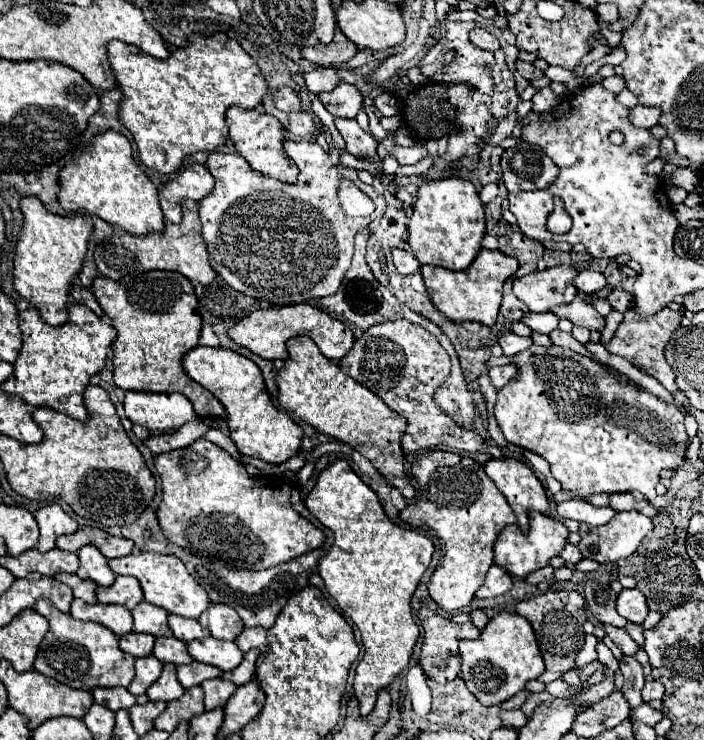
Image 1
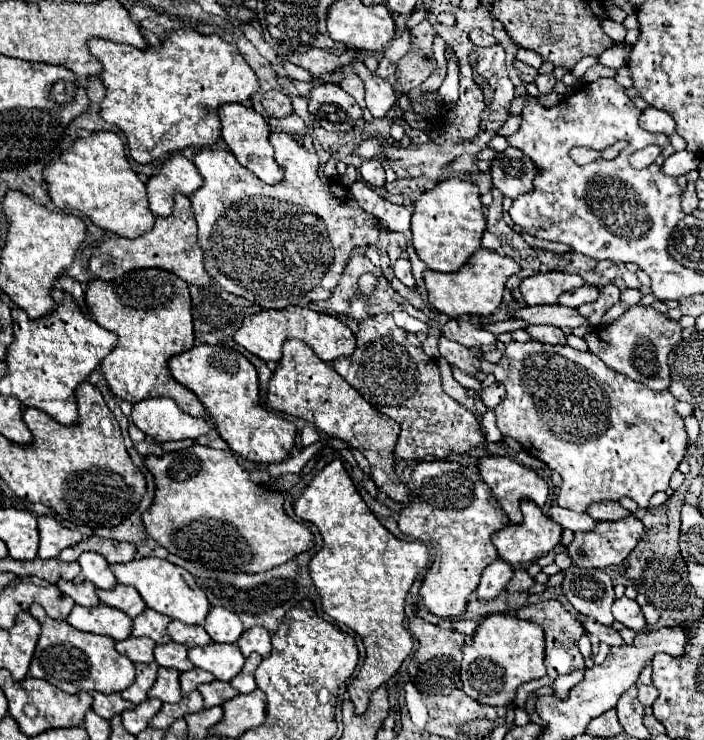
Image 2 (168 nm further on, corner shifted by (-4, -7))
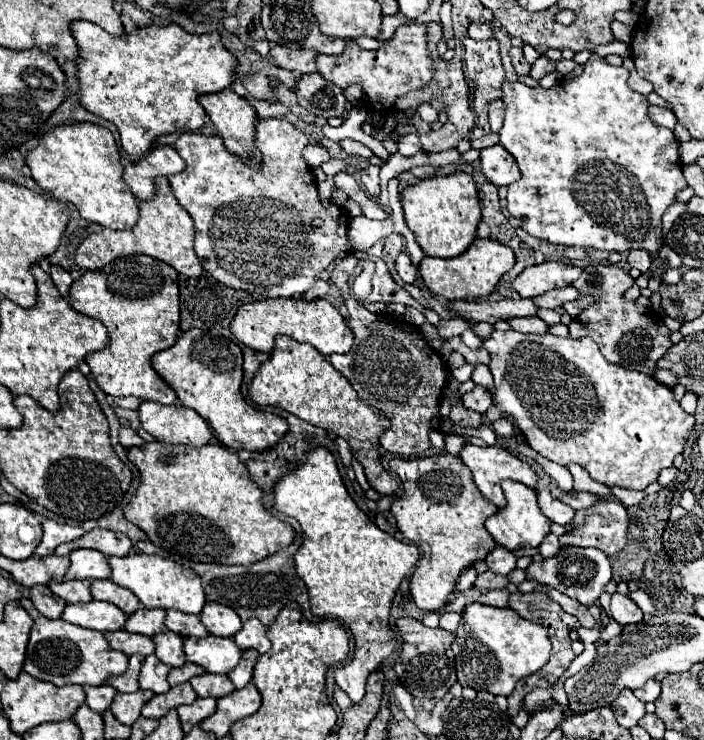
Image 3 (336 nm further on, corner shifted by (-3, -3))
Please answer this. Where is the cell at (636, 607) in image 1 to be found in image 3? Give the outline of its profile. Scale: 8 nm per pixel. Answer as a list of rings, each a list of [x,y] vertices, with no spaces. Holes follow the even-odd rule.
[[[617,592],[611,596],[609,616],[611,616],[615,622],[619,622],[621,626],[637,624],[637,622],[643,620],[643,612],[639,610],[639,606],[637,606],[631,598],[627,598],[627,596],[623,596],[623,594],[617,594]]]

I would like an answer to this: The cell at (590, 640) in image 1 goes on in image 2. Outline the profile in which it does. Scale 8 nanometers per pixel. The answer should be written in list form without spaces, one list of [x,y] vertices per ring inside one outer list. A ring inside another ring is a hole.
[[[578,668],[578,670],[574,670],[572,674],[566,674],[566,676],[558,676],[556,680],[554,680],[554,694],[556,696],[564,696],[564,692],[568,692],[574,684],[578,684],[578,680],[582,678],[582,674],[584,674],[584,670],[586,668]]]

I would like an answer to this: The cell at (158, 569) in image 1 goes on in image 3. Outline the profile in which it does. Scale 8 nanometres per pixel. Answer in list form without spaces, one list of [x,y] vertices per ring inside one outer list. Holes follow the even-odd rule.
[[[133,554],[125,558],[111,556],[109,566],[113,570],[111,580],[123,588],[129,588],[145,608],[177,608],[185,614],[201,614],[205,606],[205,592],[201,586],[201,578],[191,570],[183,568],[181,564],[149,554]]]

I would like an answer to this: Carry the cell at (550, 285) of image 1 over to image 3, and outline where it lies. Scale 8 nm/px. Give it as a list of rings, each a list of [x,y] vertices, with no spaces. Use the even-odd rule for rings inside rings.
[[[543,262],[525,268],[513,280],[513,288],[521,294],[521,298],[533,298],[553,288],[569,286],[573,280],[581,276],[581,272],[583,272],[581,268],[563,262]]]

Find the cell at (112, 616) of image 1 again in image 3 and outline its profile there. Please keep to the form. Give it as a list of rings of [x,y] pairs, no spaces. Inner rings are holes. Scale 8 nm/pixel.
[[[79,602],[79,604],[67,604],[61,616],[65,622],[71,622],[75,626],[85,626],[99,632],[113,632],[121,630],[127,616],[109,602]]]

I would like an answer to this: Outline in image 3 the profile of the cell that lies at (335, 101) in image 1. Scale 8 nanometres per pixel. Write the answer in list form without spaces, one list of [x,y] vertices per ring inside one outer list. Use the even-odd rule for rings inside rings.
[[[317,72],[313,74],[305,74],[297,80],[295,86],[295,96],[297,102],[323,118],[343,118],[345,116],[345,96],[343,90],[337,88],[333,82],[323,80]]]

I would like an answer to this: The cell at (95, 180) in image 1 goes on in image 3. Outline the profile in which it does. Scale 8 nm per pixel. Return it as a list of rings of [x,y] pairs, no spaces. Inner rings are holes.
[[[91,122],[63,124],[49,130],[37,148],[29,150],[25,162],[31,170],[31,178],[53,198],[71,202],[87,222],[101,224],[111,230],[127,230],[139,216],[139,204],[133,192],[125,186],[119,162],[119,152],[113,134]]]

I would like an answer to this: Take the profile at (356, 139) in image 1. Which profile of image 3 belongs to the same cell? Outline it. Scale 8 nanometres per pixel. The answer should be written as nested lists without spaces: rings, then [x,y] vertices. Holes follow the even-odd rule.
[[[367,166],[361,172],[361,182],[367,188],[367,192],[377,198],[379,196],[379,166]]]

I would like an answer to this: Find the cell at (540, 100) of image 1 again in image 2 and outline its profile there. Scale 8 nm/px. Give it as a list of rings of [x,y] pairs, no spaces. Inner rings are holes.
[[[550,74],[550,76],[538,76],[536,78],[536,82],[534,82],[536,86],[538,86],[538,90],[540,90],[540,94],[550,94],[552,92],[552,88],[554,88],[554,84],[556,84],[556,78]]]

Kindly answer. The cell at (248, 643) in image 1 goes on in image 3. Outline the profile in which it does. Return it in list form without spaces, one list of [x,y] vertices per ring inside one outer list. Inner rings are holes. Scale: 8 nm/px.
[[[251,618],[243,624],[243,628],[233,636],[233,640],[237,642],[237,646],[241,650],[249,650],[249,648],[255,648],[259,654],[265,654],[269,648],[271,648],[271,642],[267,640],[265,636],[265,626],[257,620],[257,618]]]

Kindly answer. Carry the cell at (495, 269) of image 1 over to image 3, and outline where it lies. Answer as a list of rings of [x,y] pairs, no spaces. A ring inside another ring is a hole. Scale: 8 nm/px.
[[[475,238],[471,242],[471,246],[455,258],[433,258],[433,256],[425,256],[419,262],[419,274],[425,280],[425,286],[429,288],[429,292],[443,296],[445,300],[465,300],[465,298],[481,298],[481,296],[489,296],[499,278],[511,270],[515,264],[515,254],[509,246],[497,242],[497,240],[489,240],[489,238]]]

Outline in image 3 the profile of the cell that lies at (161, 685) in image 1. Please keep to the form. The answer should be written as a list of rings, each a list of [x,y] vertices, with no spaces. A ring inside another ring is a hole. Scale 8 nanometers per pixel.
[[[155,654],[147,656],[143,666],[141,666],[141,674],[139,674],[139,686],[143,690],[151,690],[155,694],[165,694],[171,686],[167,684],[167,674],[169,674],[169,666],[159,662]]]

